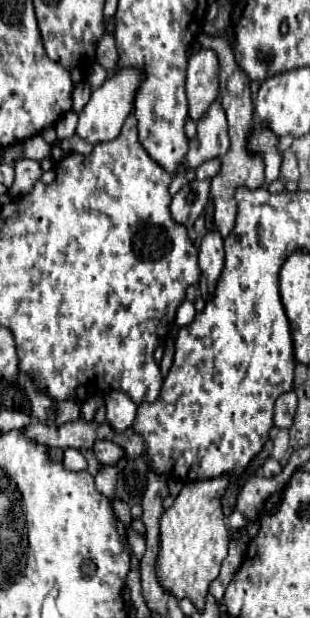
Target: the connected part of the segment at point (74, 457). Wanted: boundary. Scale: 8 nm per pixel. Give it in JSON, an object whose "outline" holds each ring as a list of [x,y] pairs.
{"outline":[[[69,449],[69,465],[65,465],[69,471],[83,471],[87,469],[85,457],[77,449]]]}

